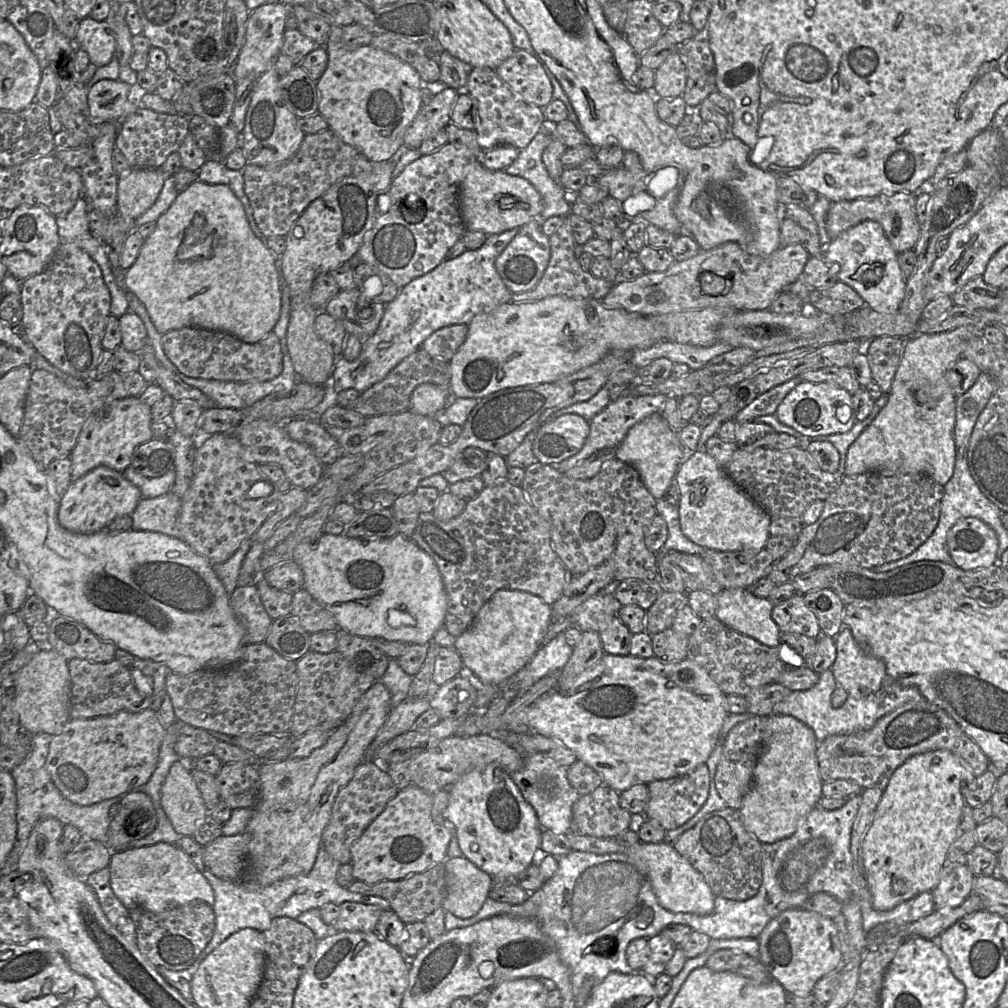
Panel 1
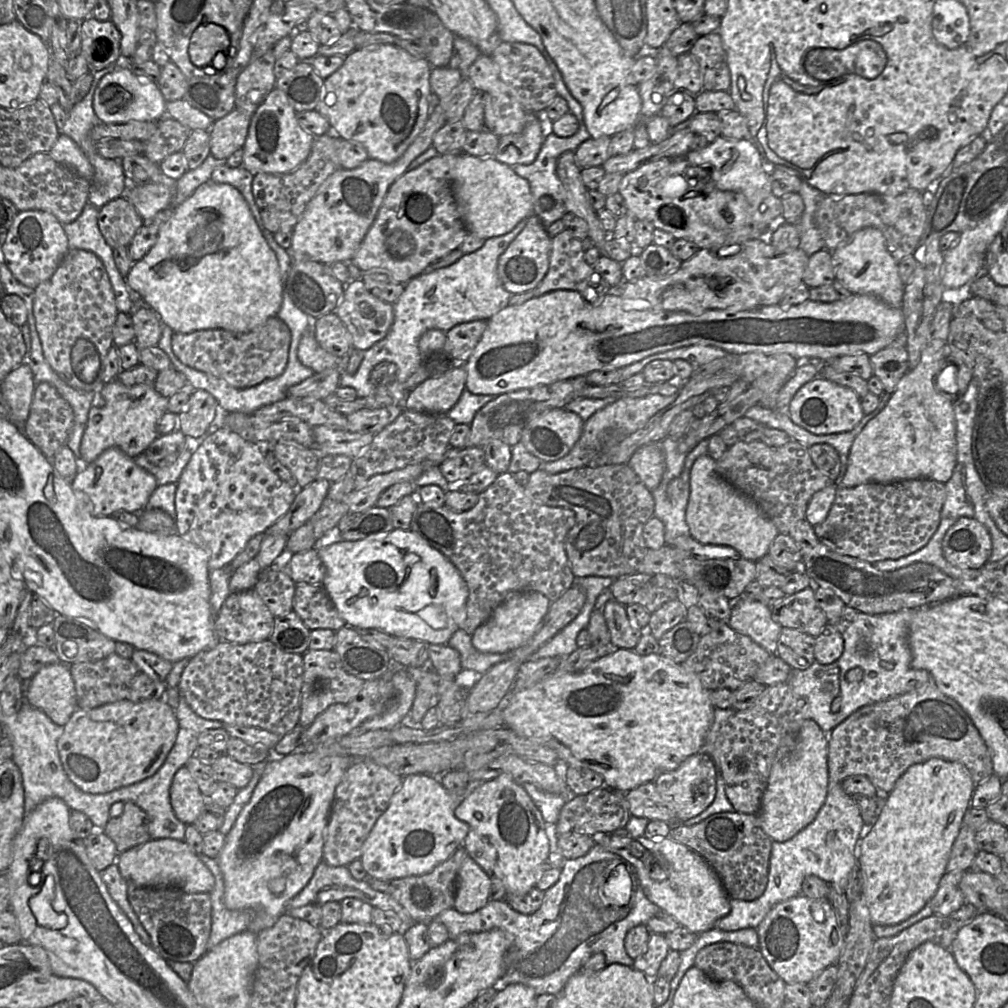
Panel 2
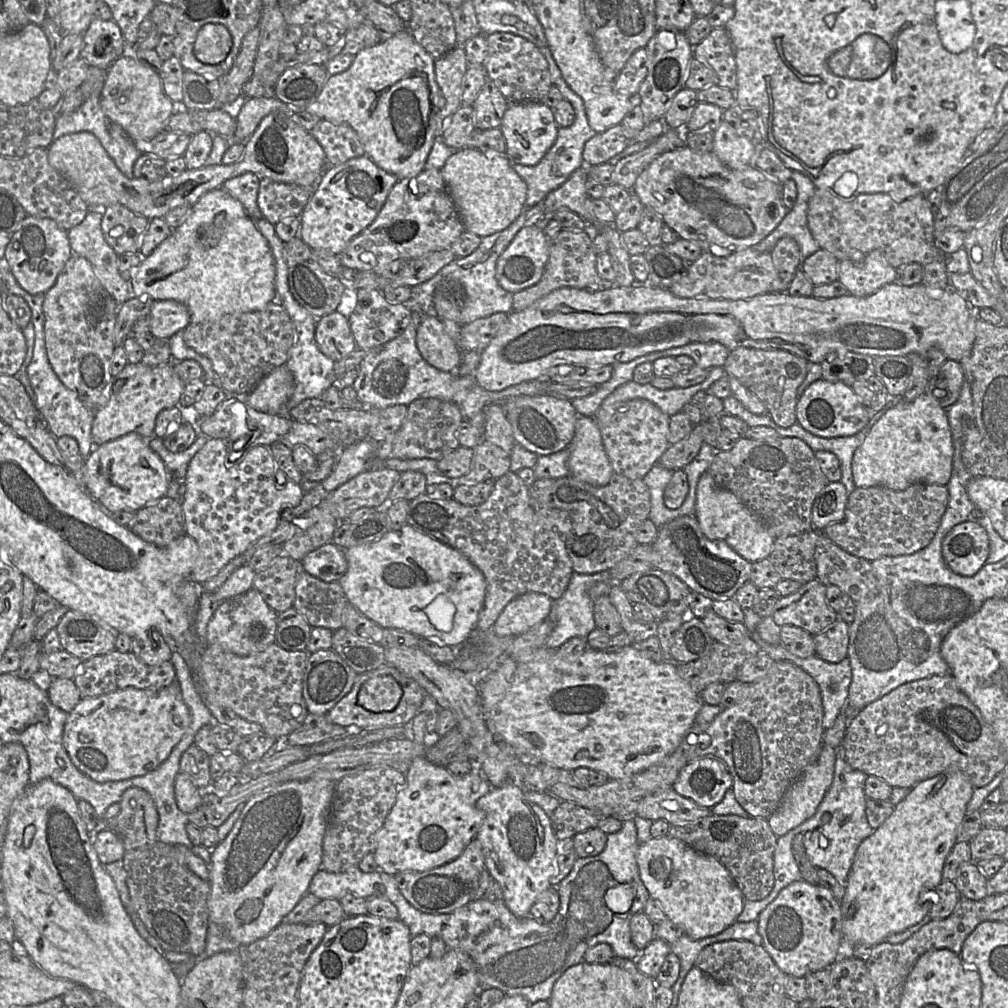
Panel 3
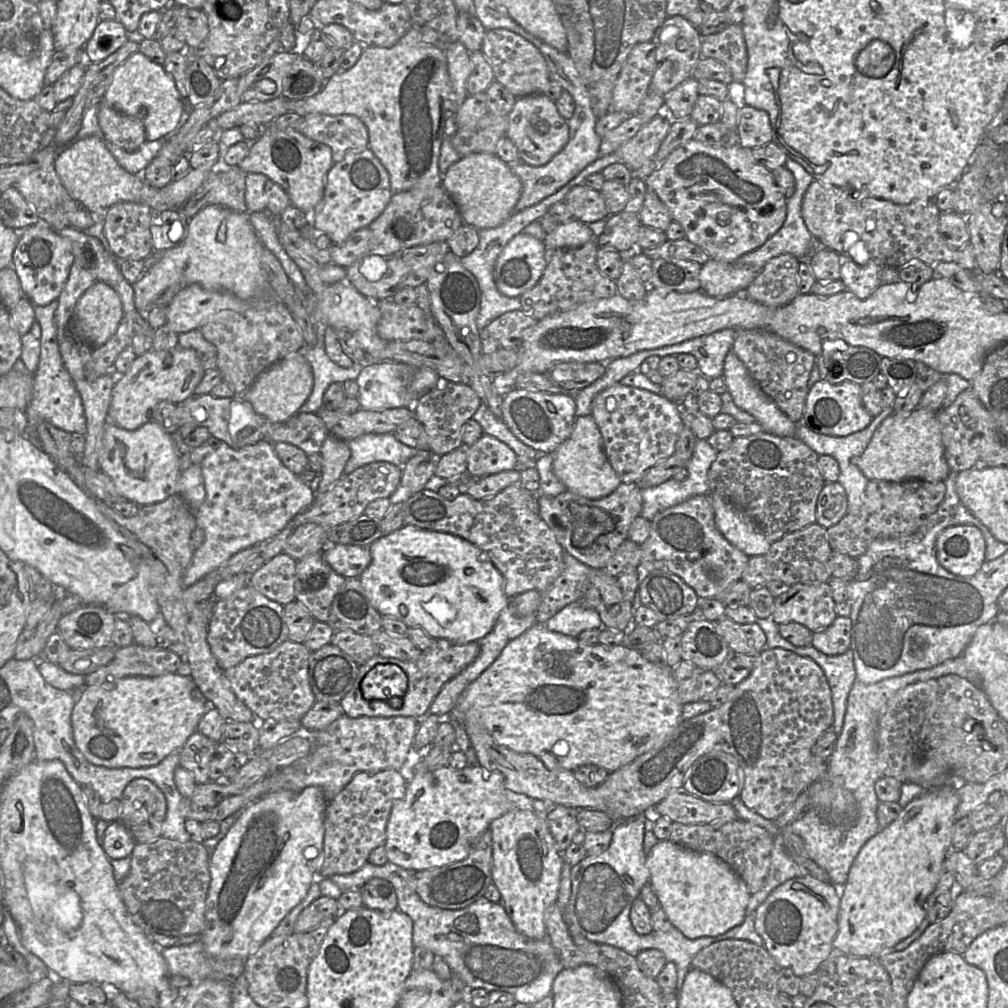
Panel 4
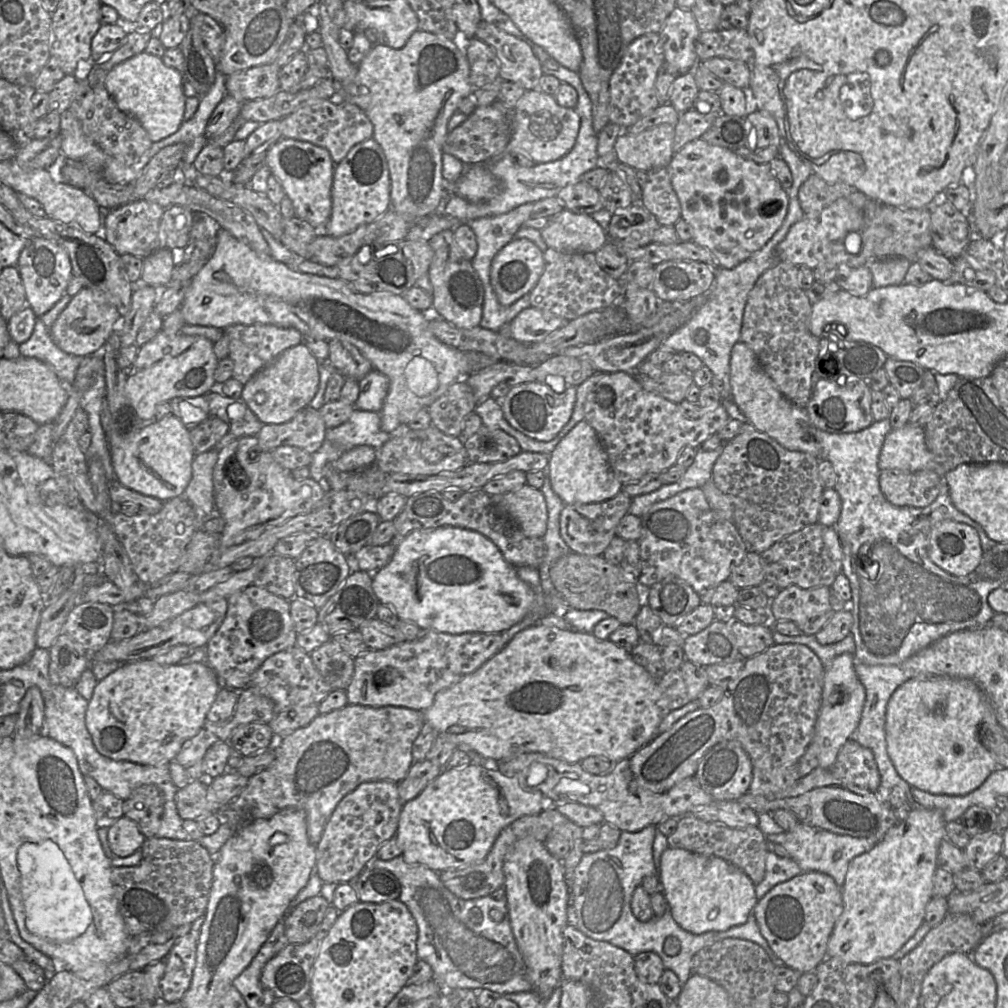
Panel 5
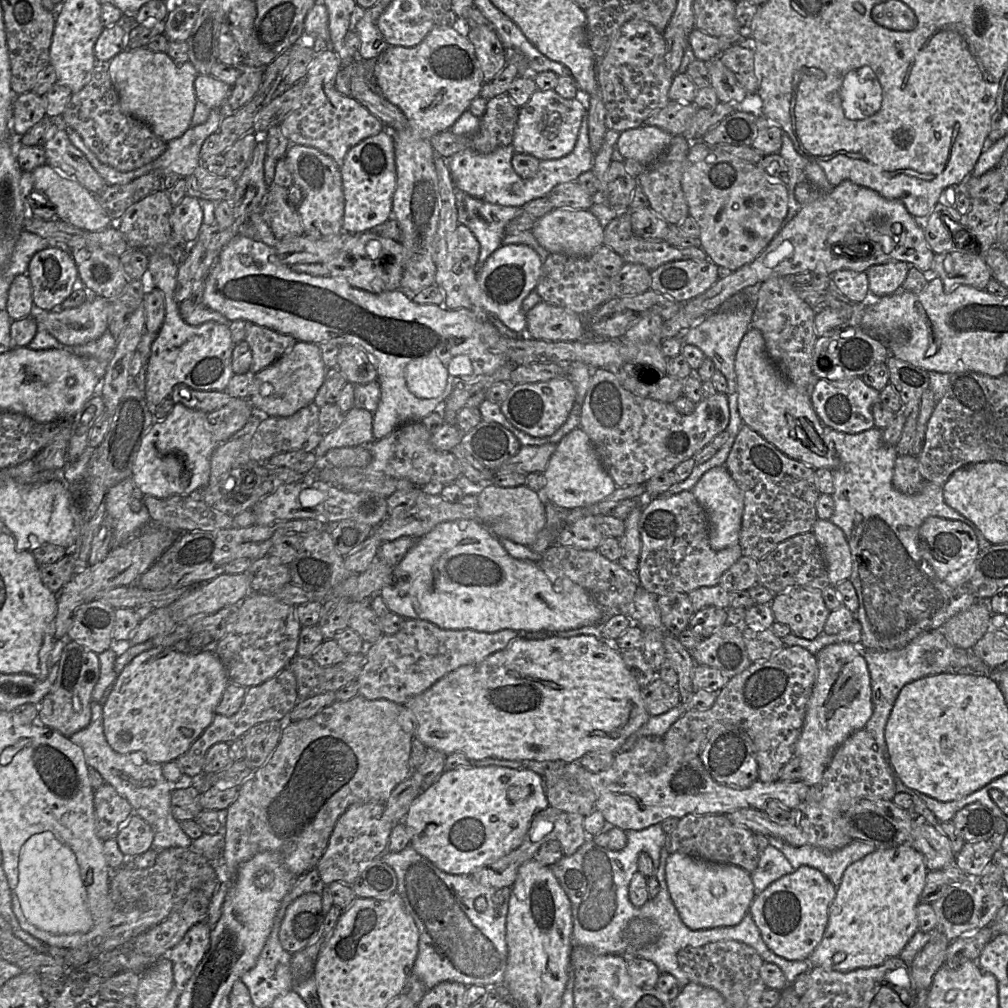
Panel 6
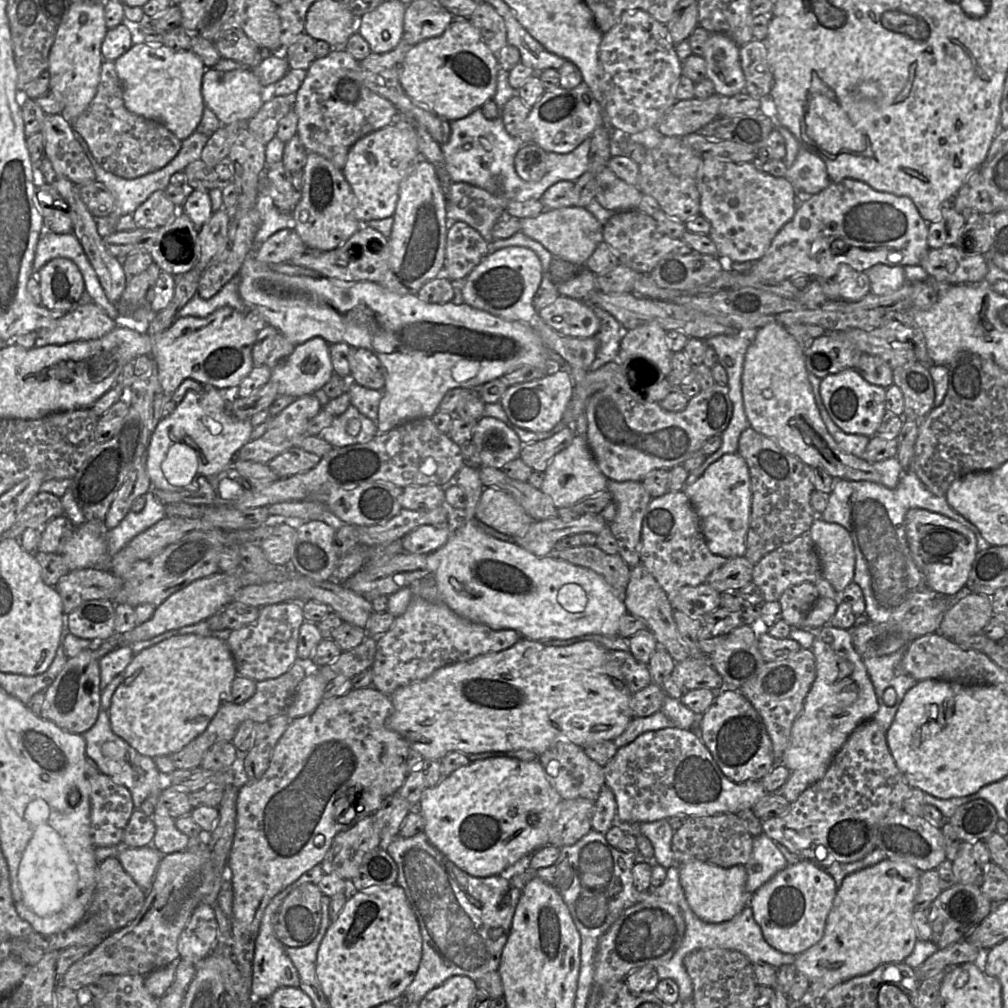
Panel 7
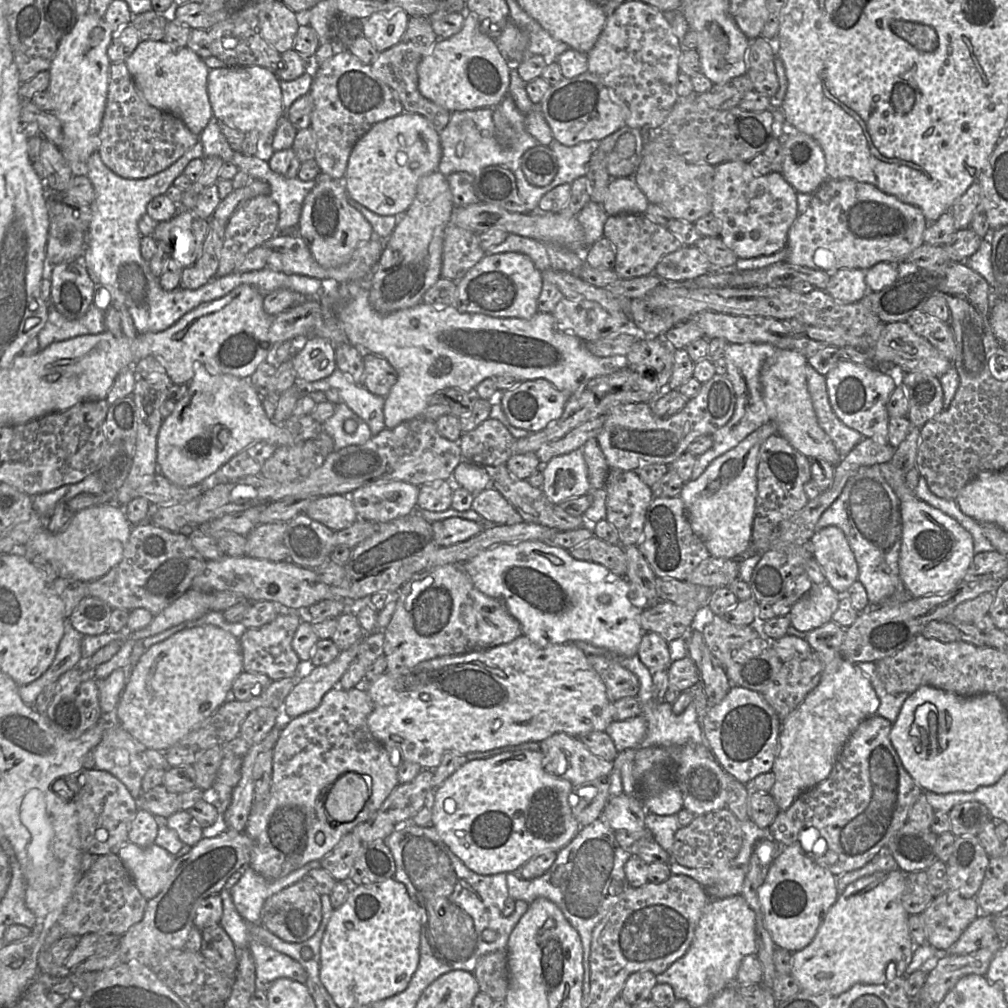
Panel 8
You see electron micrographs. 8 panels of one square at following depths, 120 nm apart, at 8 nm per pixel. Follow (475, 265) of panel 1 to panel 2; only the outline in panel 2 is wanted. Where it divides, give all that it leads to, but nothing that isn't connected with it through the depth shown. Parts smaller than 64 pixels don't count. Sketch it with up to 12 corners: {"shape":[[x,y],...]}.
{"shape":[[523,231],[486,239],[422,273],[393,304],[388,334],[340,387],[391,396],[424,361],[430,329],[488,320],[509,305],[498,259]]}

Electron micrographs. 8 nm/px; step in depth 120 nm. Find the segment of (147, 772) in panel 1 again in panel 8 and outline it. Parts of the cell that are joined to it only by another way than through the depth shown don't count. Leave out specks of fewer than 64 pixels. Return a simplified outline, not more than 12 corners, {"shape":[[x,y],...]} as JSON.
{"shape":[[214,625],[146,650],[115,709],[144,749],[204,724],[243,672]]}

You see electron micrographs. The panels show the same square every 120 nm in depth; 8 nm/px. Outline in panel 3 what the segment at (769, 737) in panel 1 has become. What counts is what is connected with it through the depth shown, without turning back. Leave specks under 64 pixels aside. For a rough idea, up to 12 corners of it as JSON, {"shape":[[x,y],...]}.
{"shape":[[823,744],[767,819],[777,837],[815,814],[833,780]]}

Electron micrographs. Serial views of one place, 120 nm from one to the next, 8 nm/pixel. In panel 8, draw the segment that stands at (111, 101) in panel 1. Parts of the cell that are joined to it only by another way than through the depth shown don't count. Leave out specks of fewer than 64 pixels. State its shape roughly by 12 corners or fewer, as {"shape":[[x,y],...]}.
{"shape":[[141,41],[125,64],[148,104],[196,135],[209,69],[186,46]]}

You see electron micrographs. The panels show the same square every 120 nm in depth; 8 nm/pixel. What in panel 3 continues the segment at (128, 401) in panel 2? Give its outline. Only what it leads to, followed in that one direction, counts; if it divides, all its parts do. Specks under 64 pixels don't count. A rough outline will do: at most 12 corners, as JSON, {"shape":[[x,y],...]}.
{"shape":[[171,360],[128,363],[94,414],[95,447],[154,437],[186,385]]}

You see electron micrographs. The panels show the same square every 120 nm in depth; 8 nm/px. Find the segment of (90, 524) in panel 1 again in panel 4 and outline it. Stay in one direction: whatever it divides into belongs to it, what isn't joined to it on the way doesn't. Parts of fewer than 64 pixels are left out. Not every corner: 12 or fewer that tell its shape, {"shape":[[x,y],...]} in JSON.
{"shape":[[107,417],[99,469],[141,507],[176,494],[180,454],[155,421]]}

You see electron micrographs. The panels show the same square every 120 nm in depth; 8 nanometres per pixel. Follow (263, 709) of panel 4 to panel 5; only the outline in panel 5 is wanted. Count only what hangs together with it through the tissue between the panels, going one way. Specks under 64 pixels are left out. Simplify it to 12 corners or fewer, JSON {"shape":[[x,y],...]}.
{"shape":[[296,645],[267,658],[249,688],[276,714],[319,704],[331,688]]}

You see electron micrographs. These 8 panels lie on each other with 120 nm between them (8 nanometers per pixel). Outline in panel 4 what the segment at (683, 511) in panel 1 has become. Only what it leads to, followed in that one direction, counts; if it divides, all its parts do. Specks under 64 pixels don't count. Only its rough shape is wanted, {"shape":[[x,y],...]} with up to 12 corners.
{"shape":[[708,494],[715,526],[748,557],[771,543],[743,510]]}

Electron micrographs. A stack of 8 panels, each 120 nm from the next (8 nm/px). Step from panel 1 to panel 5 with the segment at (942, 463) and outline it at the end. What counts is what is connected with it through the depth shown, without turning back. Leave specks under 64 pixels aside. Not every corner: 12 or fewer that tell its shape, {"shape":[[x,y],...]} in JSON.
{"shape":[[908,422],[883,443],[881,471],[930,470],[924,427]]}

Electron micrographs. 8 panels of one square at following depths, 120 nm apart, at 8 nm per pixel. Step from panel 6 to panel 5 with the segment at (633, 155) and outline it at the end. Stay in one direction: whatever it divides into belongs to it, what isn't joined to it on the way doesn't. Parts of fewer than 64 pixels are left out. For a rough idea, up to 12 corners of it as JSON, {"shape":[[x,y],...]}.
{"shape":[[674,126],[622,132],[613,155],[634,170],[667,167]]}

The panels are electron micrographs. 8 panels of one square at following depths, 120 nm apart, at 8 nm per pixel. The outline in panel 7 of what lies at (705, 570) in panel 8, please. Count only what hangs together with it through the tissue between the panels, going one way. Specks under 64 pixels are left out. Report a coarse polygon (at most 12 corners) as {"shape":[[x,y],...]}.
{"shape":[[745,556],[728,559],[706,579],[719,593],[752,581],[754,564]]}

